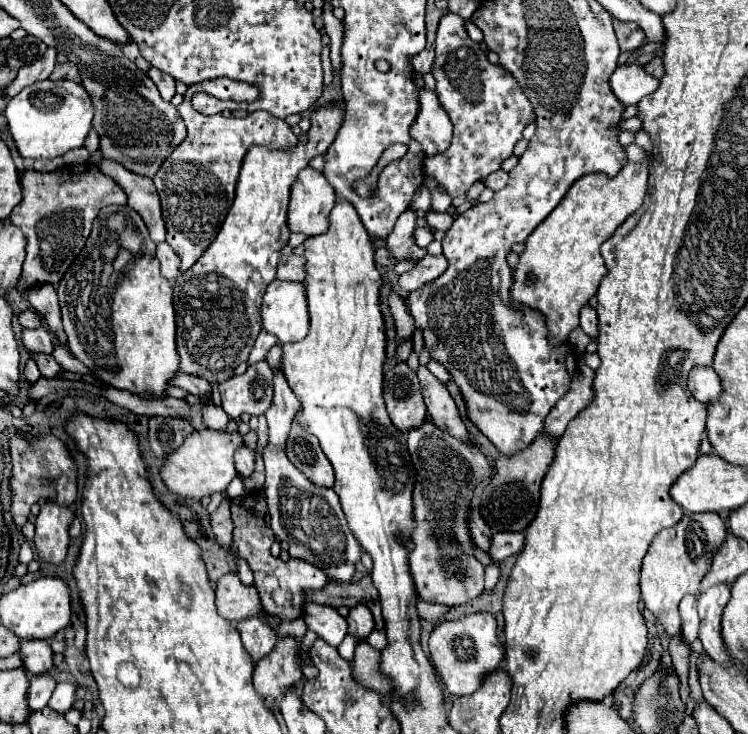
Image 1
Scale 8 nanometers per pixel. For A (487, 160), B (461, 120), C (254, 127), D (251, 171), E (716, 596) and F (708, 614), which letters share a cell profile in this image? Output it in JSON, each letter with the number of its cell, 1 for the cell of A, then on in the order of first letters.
{"A":1,"B":1,"C":2,"D":3,"E":4,"F":4}

